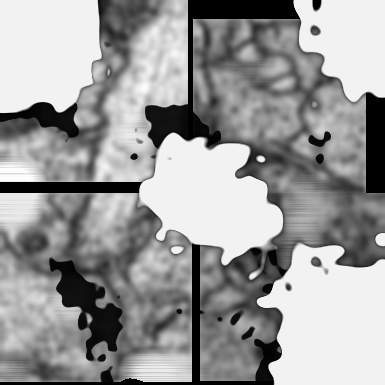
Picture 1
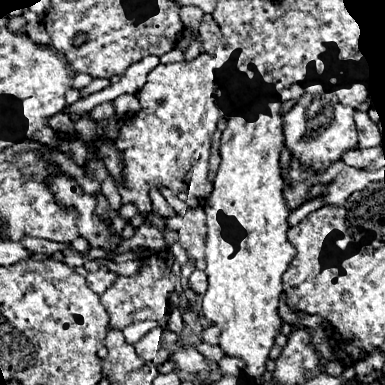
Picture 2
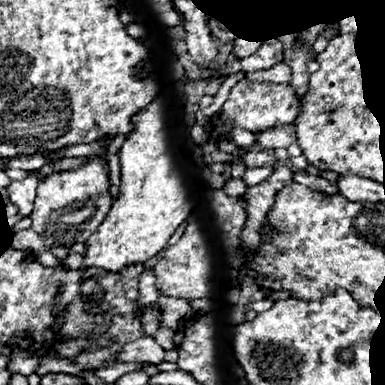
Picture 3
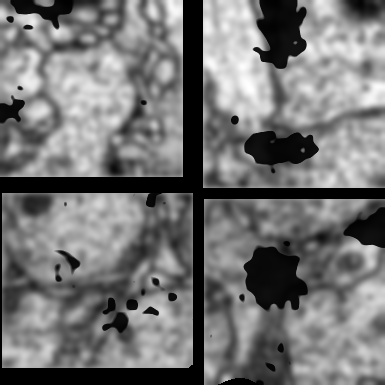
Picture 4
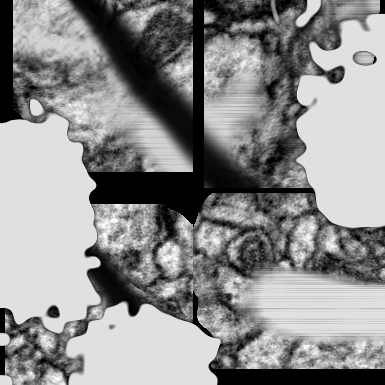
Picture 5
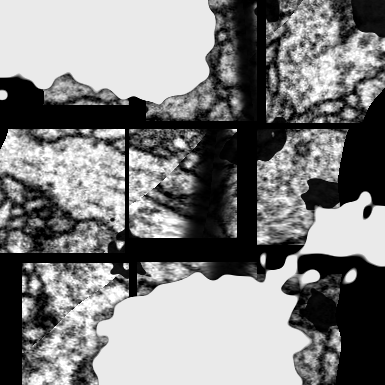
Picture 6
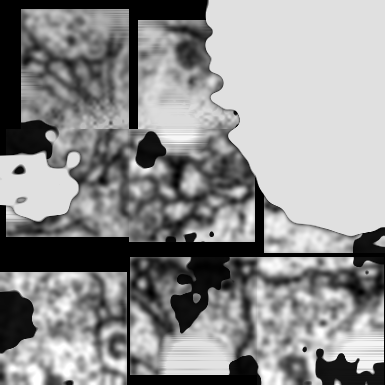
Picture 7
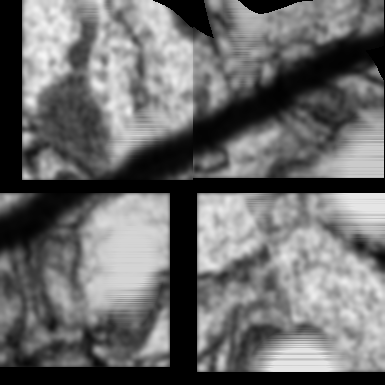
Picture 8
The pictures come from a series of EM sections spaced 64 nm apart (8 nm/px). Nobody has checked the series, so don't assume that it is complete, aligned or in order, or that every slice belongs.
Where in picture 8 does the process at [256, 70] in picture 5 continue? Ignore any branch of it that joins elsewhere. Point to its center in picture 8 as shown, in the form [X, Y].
[208, 228]

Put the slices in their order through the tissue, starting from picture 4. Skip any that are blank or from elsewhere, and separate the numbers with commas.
4, 7, 6, 1, 2, 3, 8, 5

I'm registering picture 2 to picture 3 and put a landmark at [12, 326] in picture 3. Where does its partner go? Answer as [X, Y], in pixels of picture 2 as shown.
[321, 15]

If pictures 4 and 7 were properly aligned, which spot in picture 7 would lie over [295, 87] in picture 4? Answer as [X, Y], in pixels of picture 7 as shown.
[288, 296]

